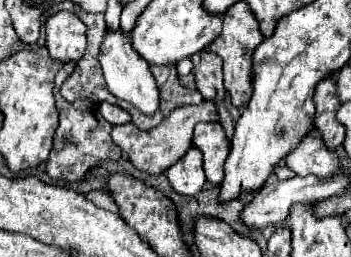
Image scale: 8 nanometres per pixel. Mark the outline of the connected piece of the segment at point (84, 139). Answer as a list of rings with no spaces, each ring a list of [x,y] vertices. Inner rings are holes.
[[[64,64],[62,70],[56,74],[56,84],[54,84],[54,98],[56,98],[56,108],[60,112],[60,124],[56,128],[54,134],[54,148],[50,152],[50,158],[46,162],[46,172],[50,178],[54,180],[68,180],[68,182],[78,182],[84,180],[88,176],[88,172],[98,164],[98,162],[106,162],[106,160],[120,160],[122,152],[118,146],[114,146],[114,142],[110,140],[110,132],[112,132],[112,124],[102,120],[100,114],[96,112],[96,106],[88,100],[84,100],[80,106],[66,102],[60,94],[60,86],[64,82],[66,76],[70,76],[70,72],[74,70],[76,64]]]

